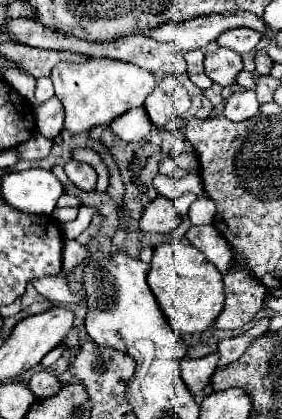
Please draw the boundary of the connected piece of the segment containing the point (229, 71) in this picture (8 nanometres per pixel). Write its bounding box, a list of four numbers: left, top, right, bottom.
[204,47,242,87]

